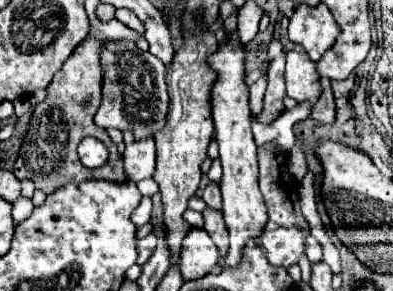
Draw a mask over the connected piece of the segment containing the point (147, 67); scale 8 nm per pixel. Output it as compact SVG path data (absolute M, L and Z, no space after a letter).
M103 40L101 44L101 66L103 66L103 90L101 106L95 114L95 124L101 128L133 130L135 140L153 136L165 124L167 116L167 86L165 86L165 64L149 52L137 48L135 40Z

